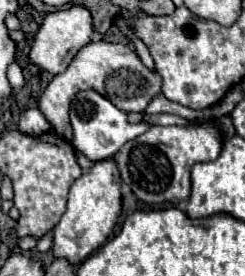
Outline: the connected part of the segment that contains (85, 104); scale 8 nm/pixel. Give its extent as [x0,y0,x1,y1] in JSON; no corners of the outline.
[70,89,150,161]

